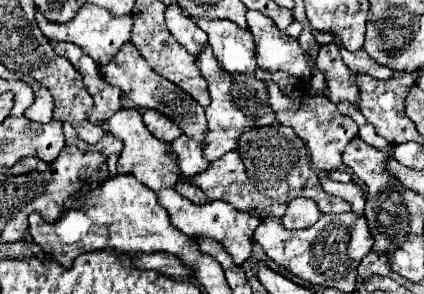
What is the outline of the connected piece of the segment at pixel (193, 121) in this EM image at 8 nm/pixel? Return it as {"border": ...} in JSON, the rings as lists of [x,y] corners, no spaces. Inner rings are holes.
{"border":[[[130,42],[124,44],[124,46],[120,48],[120,52],[118,52],[106,66],[100,66],[100,72],[102,72],[102,76],[104,76],[110,84],[122,88],[122,92],[124,92],[136,106],[140,106],[140,108],[152,108],[152,110],[158,110],[158,112],[162,112],[164,116],[172,118],[174,124],[182,130],[182,134],[194,138],[194,140],[200,142],[202,148],[204,148],[204,136],[206,136],[206,128],[208,128],[208,126],[206,126],[204,108],[202,108],[196,100],[192,100],[192,96],[188,96],[182,88],[178,88],[178,86],[172,84],[170,80],[166,80],[166,78],[154,74],[152,68],[146,64],[146,60],[140,56],[140,52],[138,52]]]}

